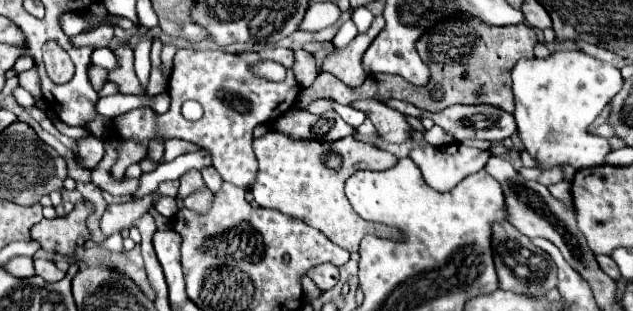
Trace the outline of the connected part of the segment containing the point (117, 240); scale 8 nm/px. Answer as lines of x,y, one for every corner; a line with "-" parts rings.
116,233
107,238
100,246
103,246
103,248
110,250
111,252
122,252
124,250
122,235

